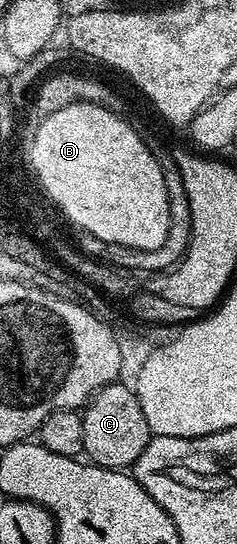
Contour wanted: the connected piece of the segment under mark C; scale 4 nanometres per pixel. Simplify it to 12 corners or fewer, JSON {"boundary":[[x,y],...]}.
{"boundary":[[134,387],[87,401],[83,456],[130,469],[153,435]]}

